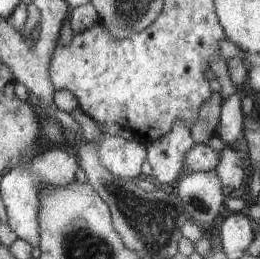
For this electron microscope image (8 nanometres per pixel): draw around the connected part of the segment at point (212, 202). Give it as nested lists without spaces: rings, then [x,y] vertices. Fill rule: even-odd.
[[[216,169],[185,172],[172,190],[180,197],[189,219],[210,229],[212,221],[224,212],[225,193]]]

